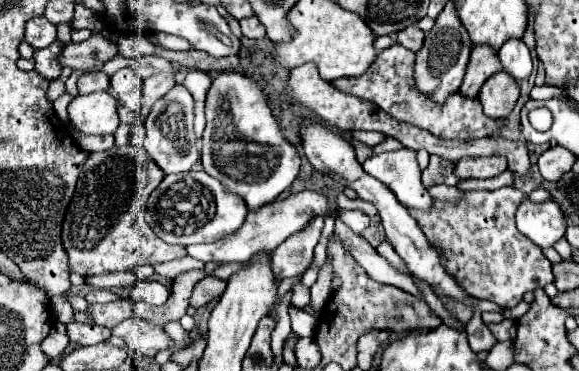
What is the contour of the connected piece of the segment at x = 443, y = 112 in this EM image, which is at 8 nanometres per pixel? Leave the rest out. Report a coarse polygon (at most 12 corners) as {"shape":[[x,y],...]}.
{"shape":[[383,50],[333,84],[437,138],[499,132],[479,98],[415,88],[415,52]]}

